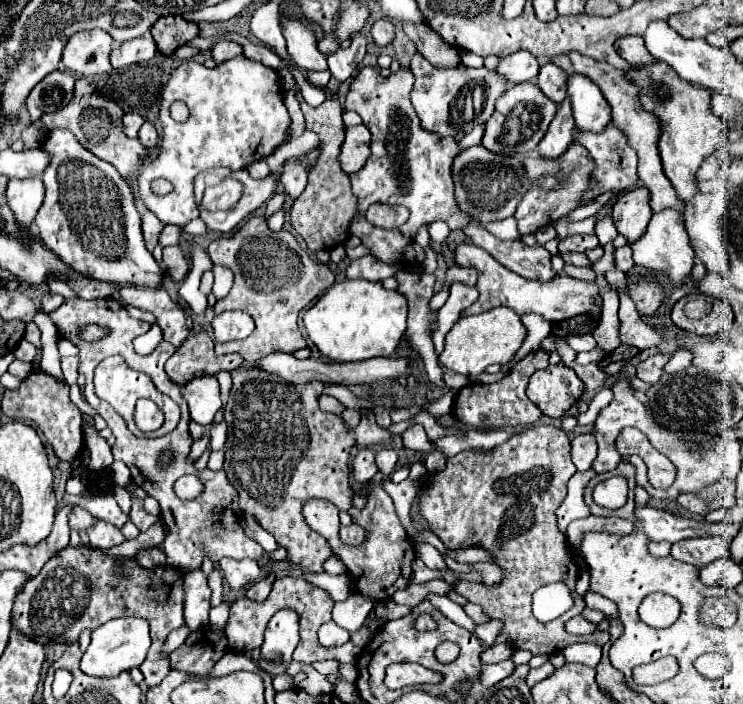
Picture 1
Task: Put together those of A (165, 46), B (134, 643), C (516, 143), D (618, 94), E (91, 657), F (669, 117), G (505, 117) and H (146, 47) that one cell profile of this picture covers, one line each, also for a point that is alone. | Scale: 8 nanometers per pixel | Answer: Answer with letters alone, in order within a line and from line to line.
A
B E
C G
D
F
H

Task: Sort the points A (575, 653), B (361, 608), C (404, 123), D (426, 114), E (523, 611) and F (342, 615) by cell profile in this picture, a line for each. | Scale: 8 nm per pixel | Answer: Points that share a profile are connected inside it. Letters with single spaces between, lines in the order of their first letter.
A
B F
C
D
E

